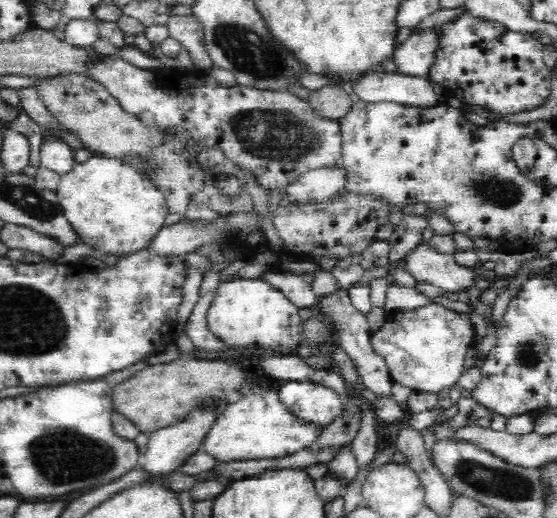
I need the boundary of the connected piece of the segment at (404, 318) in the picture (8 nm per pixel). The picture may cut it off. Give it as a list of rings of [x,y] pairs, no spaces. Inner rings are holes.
[[[437,304],[386,316],[380,331],[371,335],[371,343],[386,360],[392,380],[414,391],[445,394],[464,374],[466,352],[475,342],[470,317]]]

